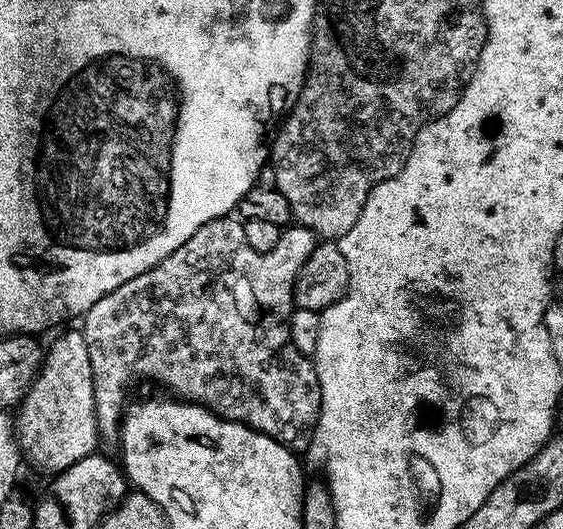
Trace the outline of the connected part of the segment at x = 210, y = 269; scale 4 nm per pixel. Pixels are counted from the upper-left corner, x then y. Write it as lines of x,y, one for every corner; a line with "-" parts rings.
234,216
217,218
204,224
204,228
196,228
196,232
192,232
192,236
188,236
188,240
184,240
184,244
180,244
180,248
176,248
176,252
172,252
172,256
164,256
164,260
160,260
160,264
148,268
148,272
140,272
140,276
128,280
128,284
120,284
120,288
116,288
116,292
108,292
108,296
104,296
104,300
96,300
96,304
92,304
89,312
83,315
82,331
88,345
90,367
92,368
99,437
104,442
117,443
120,438
122,415
125,413
128,402
126,396
130,386
133,382
155,382
156,385
166,389
163,391
169,392
173,397
183,402
195,402
196,405
210,410
214,414
219,414
228,422
242,422
254,430
259,430
260,433
266,434
272,440
284,444
284,448
295,452
305,452
310,447
316,420
320,416
320,384
313,361
307,355
300,353
290,342
288,312
295,309
294,282
298,278
300,268
304,268
308,256
312,256
315,245
316,235
311,230
297,224
290,224
290,227
285,227
282,230
276,248
272,248
272,252
261,254
256,252
256,248
252,248
252,244
248,244
248,236
244,236
244,228
239,219
234,219

